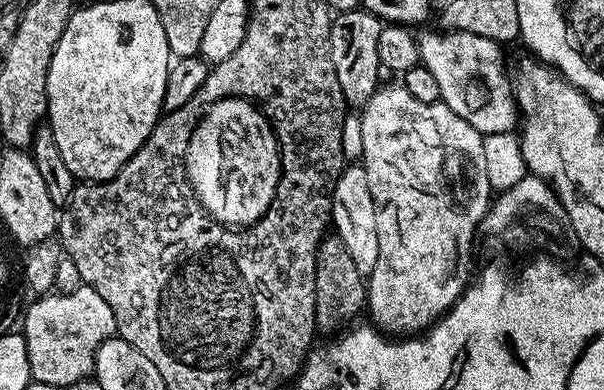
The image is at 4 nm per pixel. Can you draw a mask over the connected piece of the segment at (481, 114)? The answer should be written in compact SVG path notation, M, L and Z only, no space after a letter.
M424 30L416 35L418 57L421 66L436 77L441 102L446 103L456 117L464 117L464 121L484 137L513 132L519 126L520 116L511 76L508 71L506 75L506 67L502 64L503 48L488 37L476 37L476 33Z

